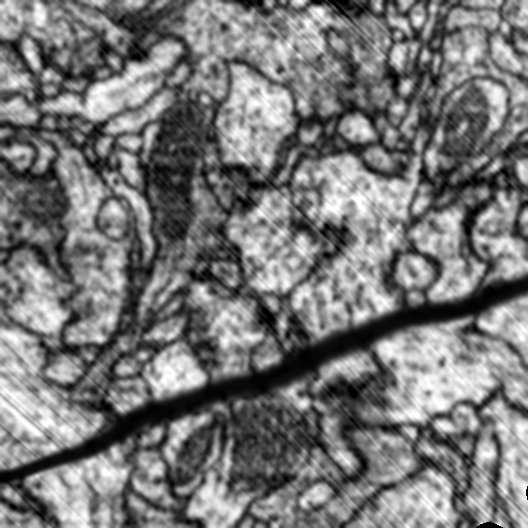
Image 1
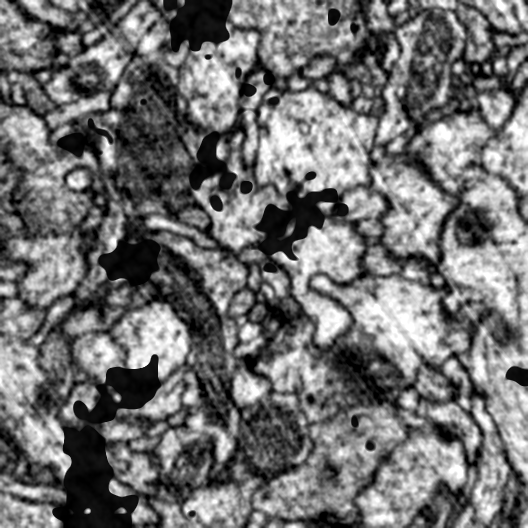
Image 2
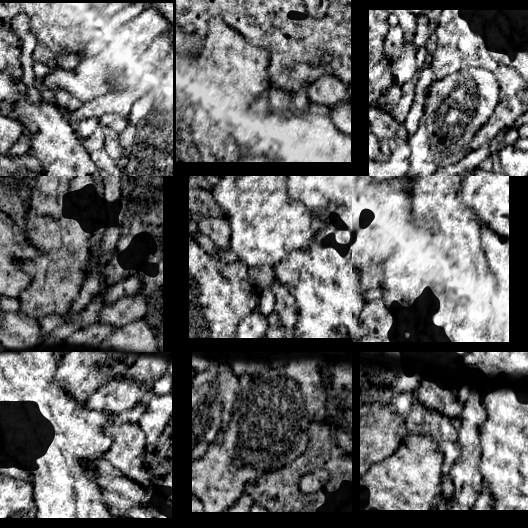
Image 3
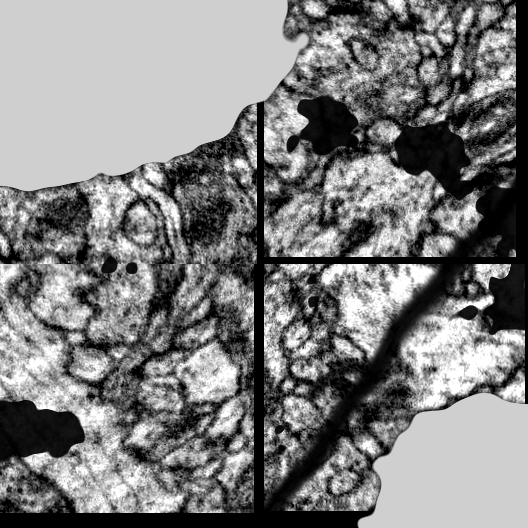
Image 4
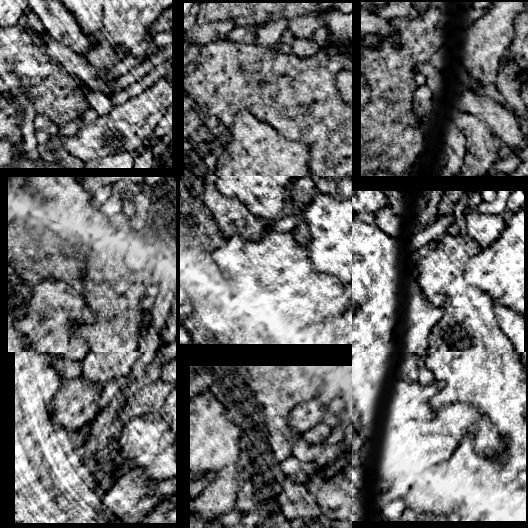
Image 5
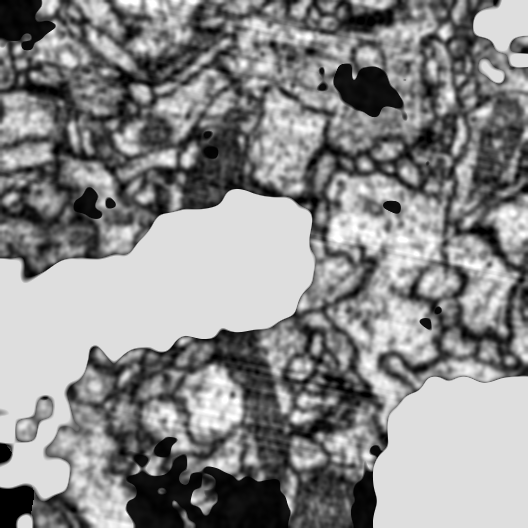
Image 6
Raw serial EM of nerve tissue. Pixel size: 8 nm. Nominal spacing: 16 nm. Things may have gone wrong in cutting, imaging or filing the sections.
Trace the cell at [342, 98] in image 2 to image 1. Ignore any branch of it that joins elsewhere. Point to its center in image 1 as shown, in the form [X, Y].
[376, 157]

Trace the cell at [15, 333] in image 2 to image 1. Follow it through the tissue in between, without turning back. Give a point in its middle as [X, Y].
[65, 368]

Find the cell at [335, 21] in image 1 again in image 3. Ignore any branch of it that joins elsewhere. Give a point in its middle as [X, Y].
[265, 4]

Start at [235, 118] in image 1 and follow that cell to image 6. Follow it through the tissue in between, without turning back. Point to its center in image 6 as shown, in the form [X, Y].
[287, 139]

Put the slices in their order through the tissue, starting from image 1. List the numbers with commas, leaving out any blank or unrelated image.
1, 4, 3, 5, 6, 2

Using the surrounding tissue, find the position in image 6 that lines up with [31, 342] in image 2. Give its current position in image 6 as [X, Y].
[99, 409]

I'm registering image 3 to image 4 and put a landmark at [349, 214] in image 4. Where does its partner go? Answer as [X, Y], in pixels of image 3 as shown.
[319, 186]

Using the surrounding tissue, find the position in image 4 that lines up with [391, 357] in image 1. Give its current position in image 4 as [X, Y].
[412, 351]

